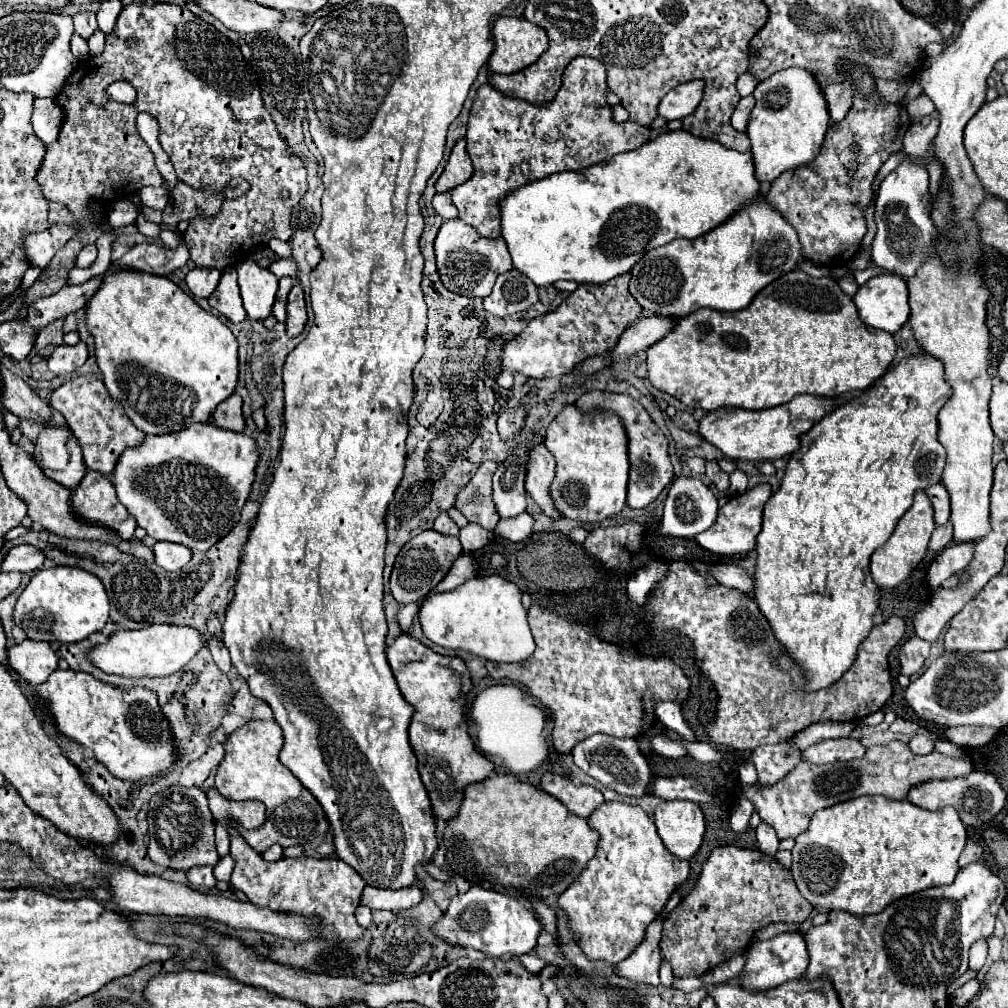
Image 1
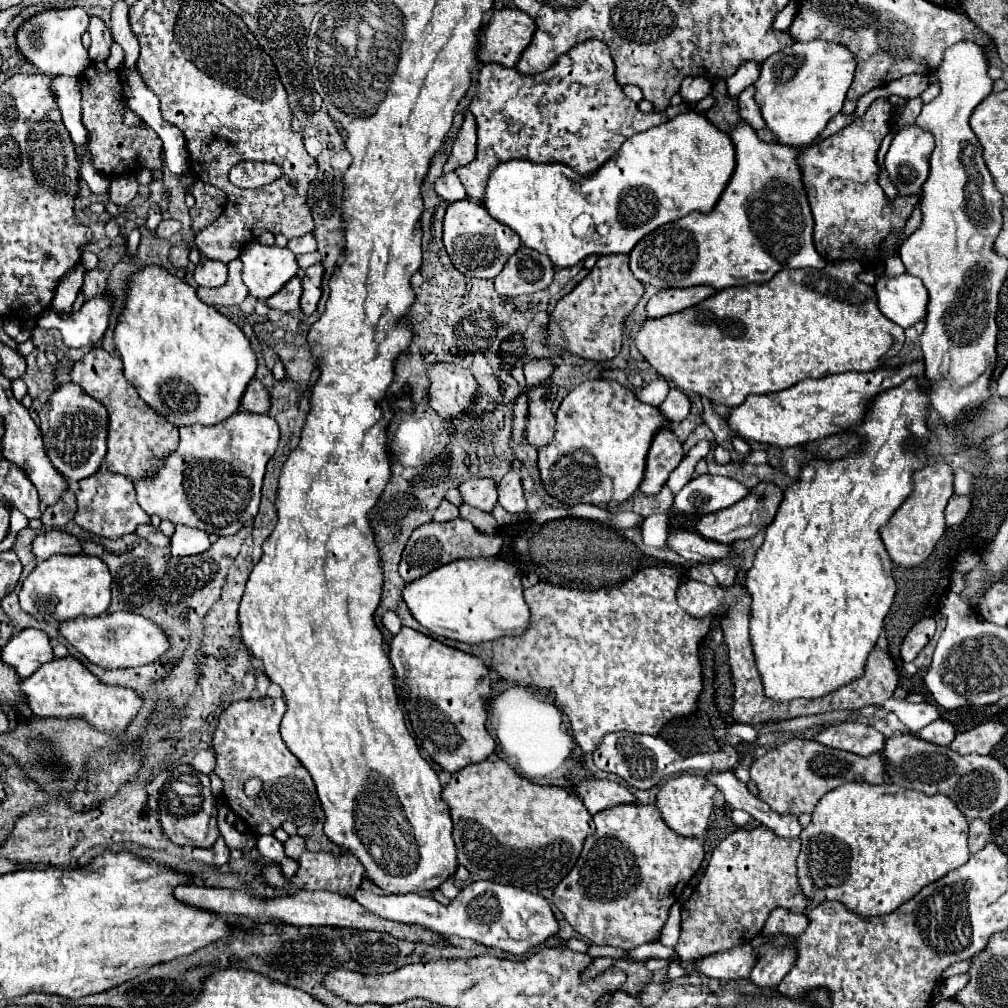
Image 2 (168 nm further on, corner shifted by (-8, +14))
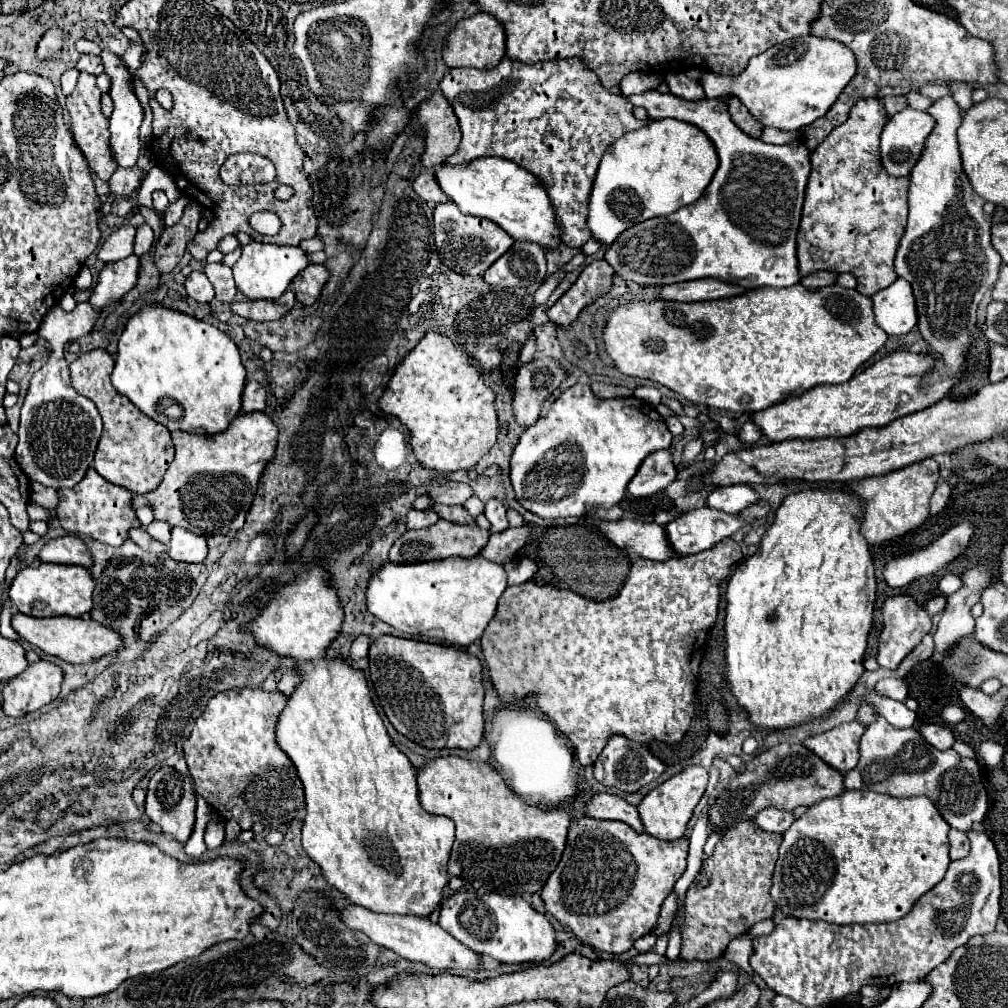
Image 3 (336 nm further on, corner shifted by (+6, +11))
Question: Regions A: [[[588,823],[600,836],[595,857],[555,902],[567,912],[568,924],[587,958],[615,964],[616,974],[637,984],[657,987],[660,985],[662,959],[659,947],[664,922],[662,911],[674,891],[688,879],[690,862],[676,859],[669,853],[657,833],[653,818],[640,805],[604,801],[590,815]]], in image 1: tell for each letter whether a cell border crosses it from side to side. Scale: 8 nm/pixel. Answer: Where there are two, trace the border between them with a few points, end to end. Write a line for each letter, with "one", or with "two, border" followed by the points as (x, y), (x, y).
A: two, border (661, 915), (656, 917), (645, 928), (643, 938), (638, 945), (625, 958), (615, 964)

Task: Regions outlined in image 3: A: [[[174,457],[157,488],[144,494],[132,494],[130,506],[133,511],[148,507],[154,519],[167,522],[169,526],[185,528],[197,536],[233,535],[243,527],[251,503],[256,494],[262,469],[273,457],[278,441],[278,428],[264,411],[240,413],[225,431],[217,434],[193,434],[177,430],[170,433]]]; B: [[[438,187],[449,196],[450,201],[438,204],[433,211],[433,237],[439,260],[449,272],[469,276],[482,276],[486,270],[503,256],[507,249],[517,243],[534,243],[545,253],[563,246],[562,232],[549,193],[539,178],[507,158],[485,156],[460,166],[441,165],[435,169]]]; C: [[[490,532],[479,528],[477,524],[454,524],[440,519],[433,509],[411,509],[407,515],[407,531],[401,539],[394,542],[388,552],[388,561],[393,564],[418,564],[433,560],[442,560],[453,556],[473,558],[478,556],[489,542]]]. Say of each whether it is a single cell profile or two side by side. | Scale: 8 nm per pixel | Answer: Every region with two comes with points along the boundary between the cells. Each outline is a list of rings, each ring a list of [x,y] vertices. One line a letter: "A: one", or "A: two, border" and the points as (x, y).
A: one
B: two, border (450, 201), (465, 214), (493, 221), (513, 241)
C: two, border (440, 519), (427, 527), (407, 529)

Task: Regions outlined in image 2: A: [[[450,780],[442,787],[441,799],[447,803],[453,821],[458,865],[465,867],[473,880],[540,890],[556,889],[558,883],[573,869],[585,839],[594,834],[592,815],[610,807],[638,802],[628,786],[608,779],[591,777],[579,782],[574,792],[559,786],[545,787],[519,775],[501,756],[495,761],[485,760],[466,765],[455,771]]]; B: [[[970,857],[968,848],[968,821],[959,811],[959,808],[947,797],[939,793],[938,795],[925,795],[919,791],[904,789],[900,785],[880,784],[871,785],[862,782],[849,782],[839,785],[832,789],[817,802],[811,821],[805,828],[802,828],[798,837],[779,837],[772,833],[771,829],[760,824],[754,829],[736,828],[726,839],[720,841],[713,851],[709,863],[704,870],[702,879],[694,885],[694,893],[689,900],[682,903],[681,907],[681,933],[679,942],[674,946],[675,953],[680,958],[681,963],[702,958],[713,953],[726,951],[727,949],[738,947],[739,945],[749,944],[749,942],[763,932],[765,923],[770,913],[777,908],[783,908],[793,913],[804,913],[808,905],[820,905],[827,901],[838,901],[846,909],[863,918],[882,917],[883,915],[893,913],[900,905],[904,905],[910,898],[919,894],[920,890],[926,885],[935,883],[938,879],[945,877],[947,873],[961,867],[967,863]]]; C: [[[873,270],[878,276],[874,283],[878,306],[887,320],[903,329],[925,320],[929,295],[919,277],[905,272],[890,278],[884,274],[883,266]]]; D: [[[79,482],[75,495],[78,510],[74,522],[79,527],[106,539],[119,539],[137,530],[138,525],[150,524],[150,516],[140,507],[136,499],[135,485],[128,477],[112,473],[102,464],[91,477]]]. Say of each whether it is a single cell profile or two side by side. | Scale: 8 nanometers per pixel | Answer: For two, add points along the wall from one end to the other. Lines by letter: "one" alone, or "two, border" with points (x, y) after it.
A: two, border (573, 792), (582, 803), (592, 814)
B: two, border (799, 836), (800, 844), (795, 874), (798, 887), (810, 902)
C: one
D: one

